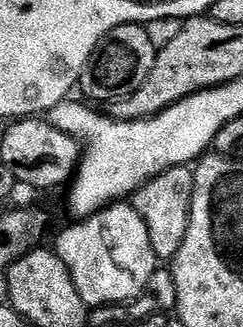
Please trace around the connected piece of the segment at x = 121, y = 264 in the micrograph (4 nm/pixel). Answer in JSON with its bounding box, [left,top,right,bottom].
[56,201,160,309]

